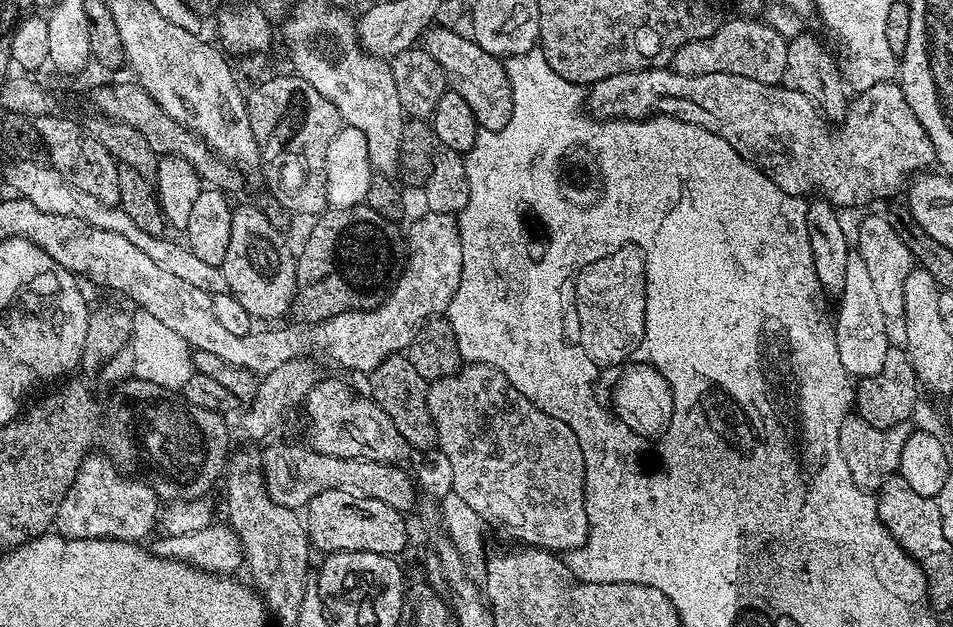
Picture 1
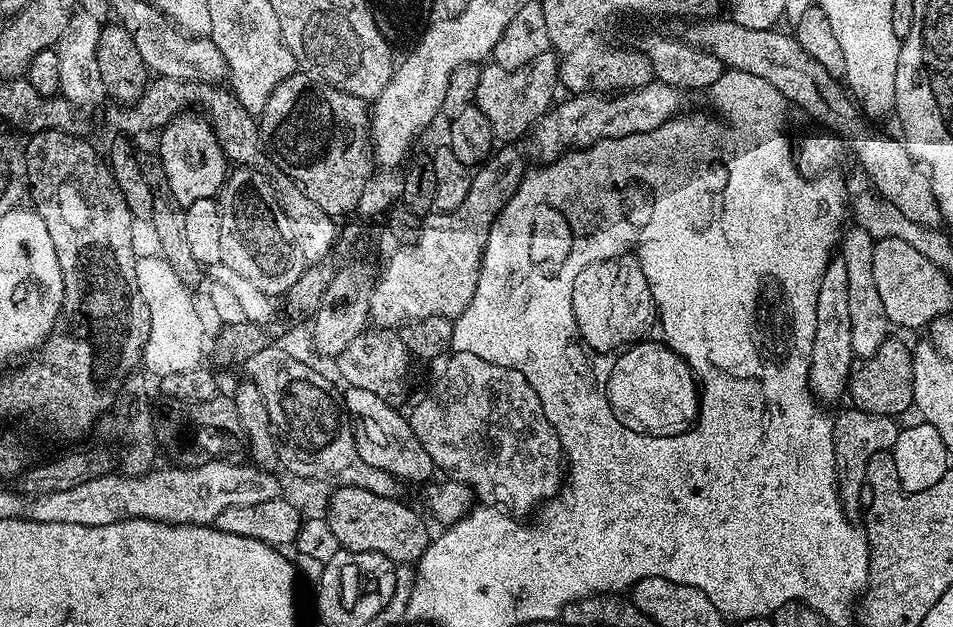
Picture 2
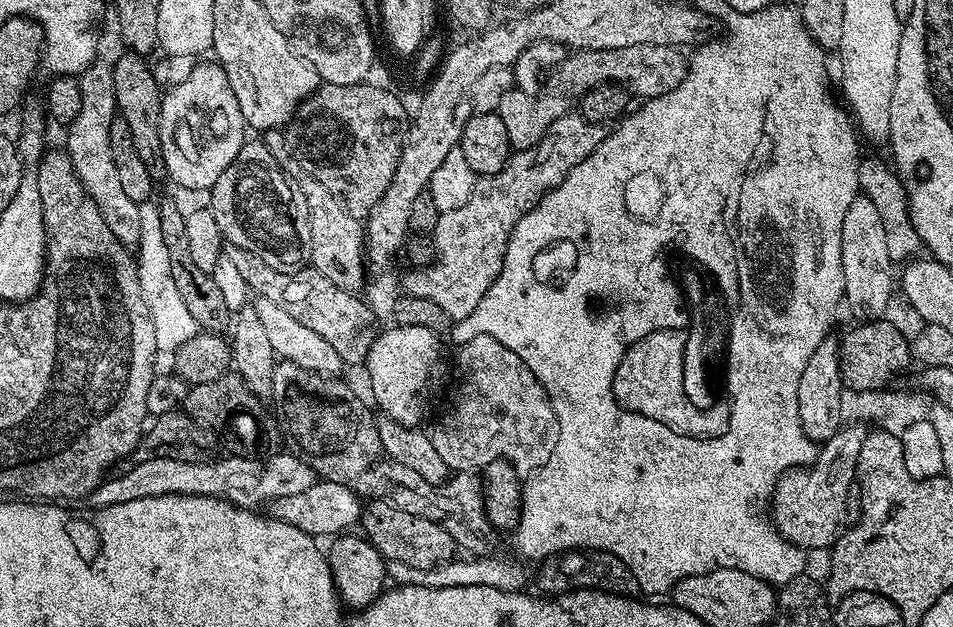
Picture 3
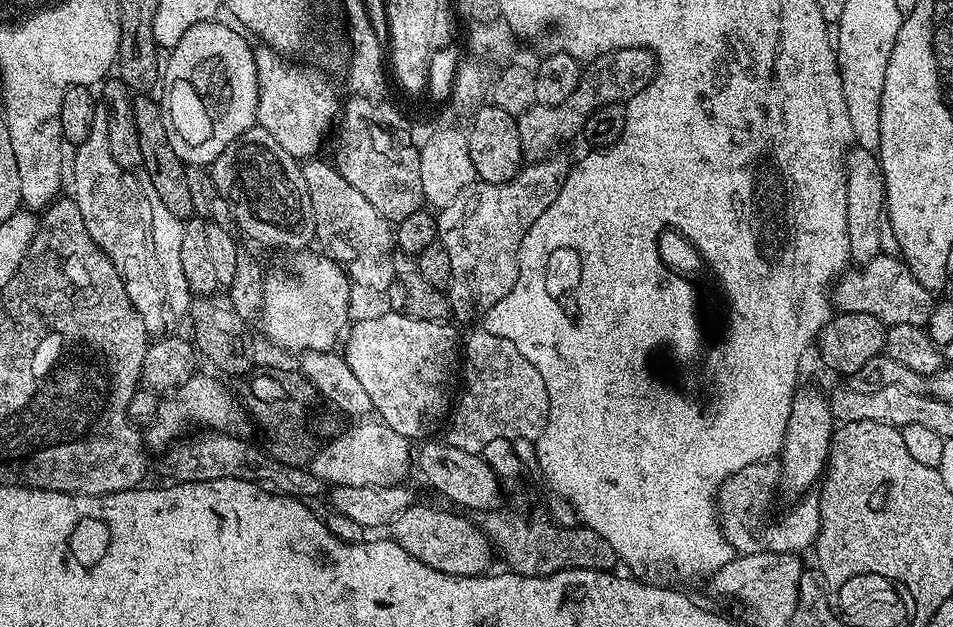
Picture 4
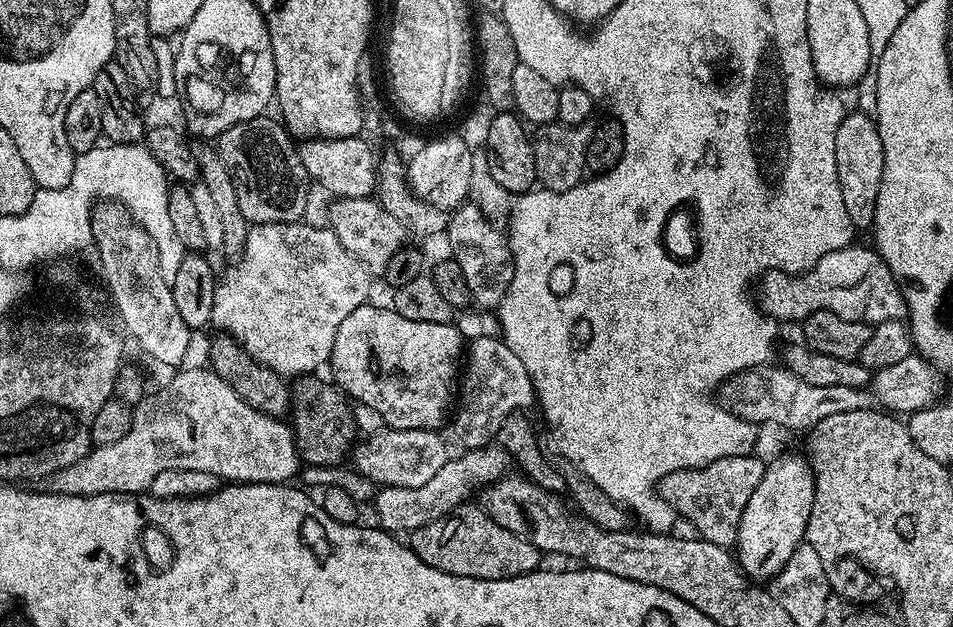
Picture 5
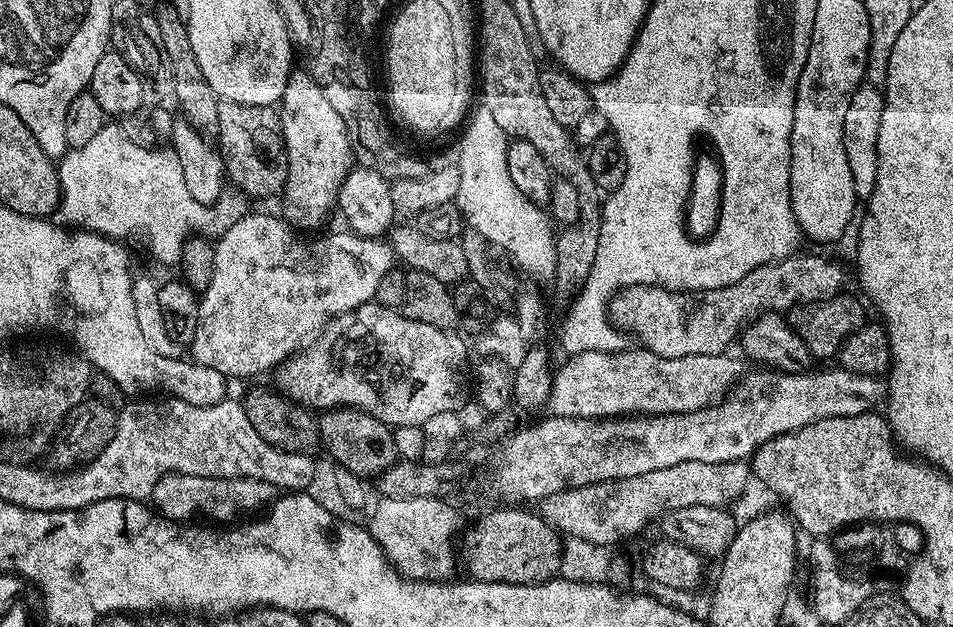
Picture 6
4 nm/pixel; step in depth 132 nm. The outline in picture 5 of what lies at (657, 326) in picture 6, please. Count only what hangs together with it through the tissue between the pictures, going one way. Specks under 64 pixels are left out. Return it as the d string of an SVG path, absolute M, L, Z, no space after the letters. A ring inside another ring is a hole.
M856 247L834 250L818 258L818 262L810 270L799 274L765 272L762 277L764 315L777 322L802 322L810 314L826 310L830 314L838 314L838 318L857 320L873 326L887 320L904 320L908 315L908 307L904 301L904 291L900 289L900 281L894 278L890 266L886 266L875 247Z

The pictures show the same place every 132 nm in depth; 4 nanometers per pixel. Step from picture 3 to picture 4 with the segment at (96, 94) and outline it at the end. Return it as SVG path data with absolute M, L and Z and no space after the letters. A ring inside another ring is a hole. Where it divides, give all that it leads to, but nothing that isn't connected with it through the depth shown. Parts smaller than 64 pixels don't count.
M97 107L89 137L75 145L70 156L70 176L72 172L71 199L75 200L90 230L90 238L114 262L118 278L126 286L126 294L134 310L142 318L149 334L160 334L164 323L170 319L166 302L166 282L162 282L162 266L158 266L158 254L154 254L154 234L148 192L140 189L133 173L118 166L110 154L110 134L108 133L108 112Z

